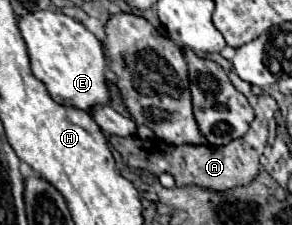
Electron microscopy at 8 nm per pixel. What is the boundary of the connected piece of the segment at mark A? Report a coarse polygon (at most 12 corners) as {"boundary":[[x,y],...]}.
{"boundary":[[109,137],[131,167],[177,187],[229,191],[259,169],[255,139],[229,145],[167,145]]}

